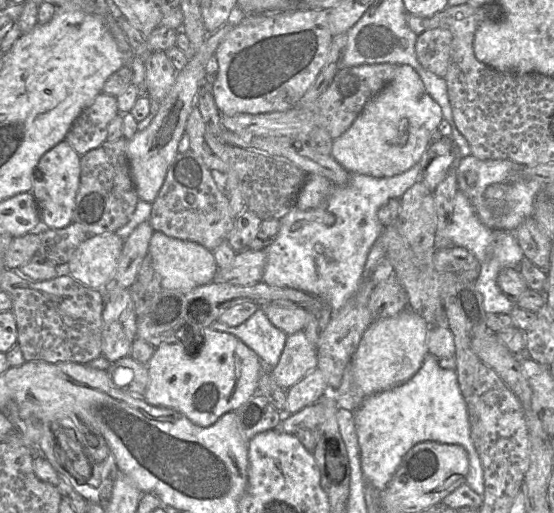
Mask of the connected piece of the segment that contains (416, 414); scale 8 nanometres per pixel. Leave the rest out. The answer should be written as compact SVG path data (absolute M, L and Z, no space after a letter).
M427 355L419 371L409 381L363 398L354 412L361 469L366 480L379 491L387 487L404 456L419 442L458 444L466 451L476 450L471 439L467 406L459 387L456 371L441 368L438 361L439 359L433 355Z

